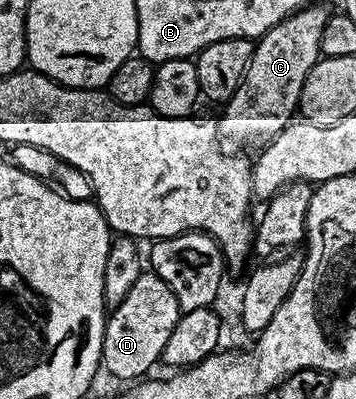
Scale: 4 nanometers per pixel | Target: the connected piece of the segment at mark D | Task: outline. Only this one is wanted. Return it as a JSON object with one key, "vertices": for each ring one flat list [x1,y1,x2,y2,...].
{"vertices":[[143,271,140,279,132,286,132,291,124,298,124,303,109,314,102,340,102,365,118,381,130,383,142,379,154,364,162,361,164,343,168,343,168,335,172,335,172,327,176,327,179,315,176,295,157,277,153,271]]}

